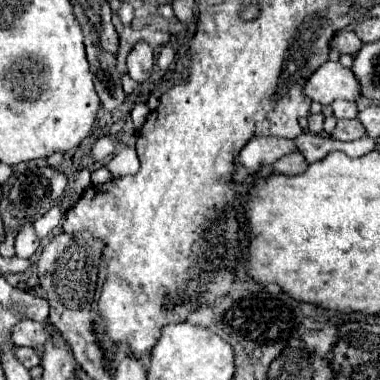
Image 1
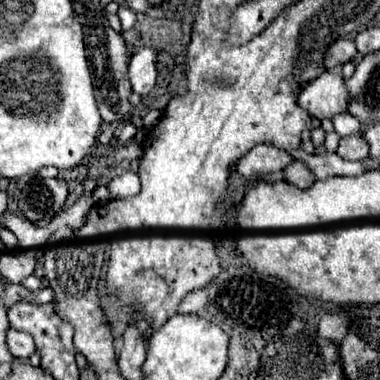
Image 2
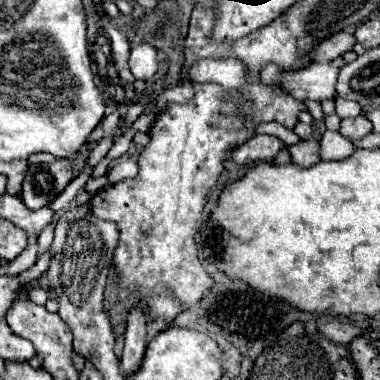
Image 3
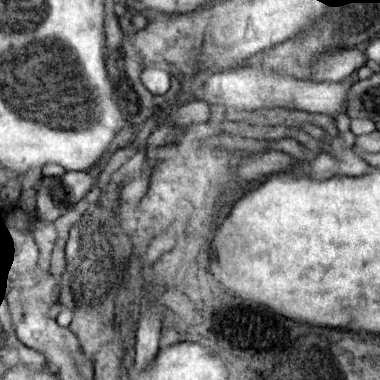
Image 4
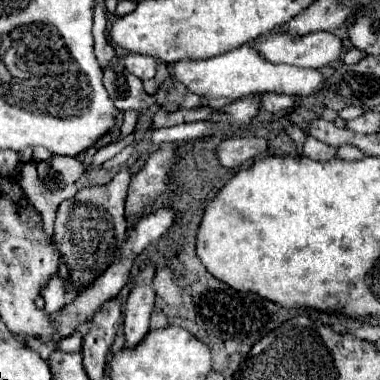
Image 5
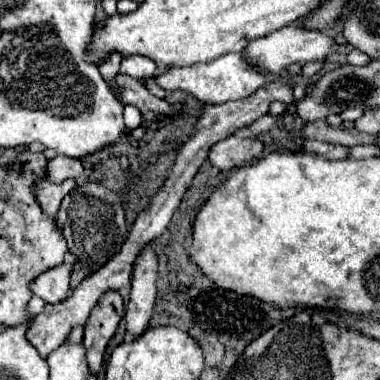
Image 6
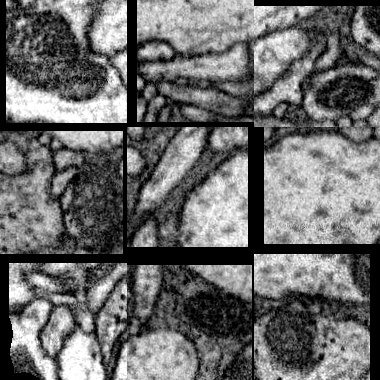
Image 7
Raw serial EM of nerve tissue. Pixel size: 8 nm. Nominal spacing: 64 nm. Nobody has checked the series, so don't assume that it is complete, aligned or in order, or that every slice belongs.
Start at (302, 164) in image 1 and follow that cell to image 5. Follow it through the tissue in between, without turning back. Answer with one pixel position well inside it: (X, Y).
(318, 151)

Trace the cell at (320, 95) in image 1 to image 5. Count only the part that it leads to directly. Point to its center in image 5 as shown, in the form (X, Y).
(241, 73)

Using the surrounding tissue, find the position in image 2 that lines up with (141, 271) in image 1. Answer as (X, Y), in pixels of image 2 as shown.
(140, 251)

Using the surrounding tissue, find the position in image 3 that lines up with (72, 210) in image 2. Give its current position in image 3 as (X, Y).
(71, 195)

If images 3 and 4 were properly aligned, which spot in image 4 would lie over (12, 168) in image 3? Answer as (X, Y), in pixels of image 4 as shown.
(25, 182)

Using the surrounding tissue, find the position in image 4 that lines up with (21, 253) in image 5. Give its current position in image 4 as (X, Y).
(33, 267)

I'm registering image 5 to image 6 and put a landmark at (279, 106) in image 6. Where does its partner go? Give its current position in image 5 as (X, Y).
(279, 106)

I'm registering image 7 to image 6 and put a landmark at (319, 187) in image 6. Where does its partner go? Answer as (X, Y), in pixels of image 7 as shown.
(335, 169)

